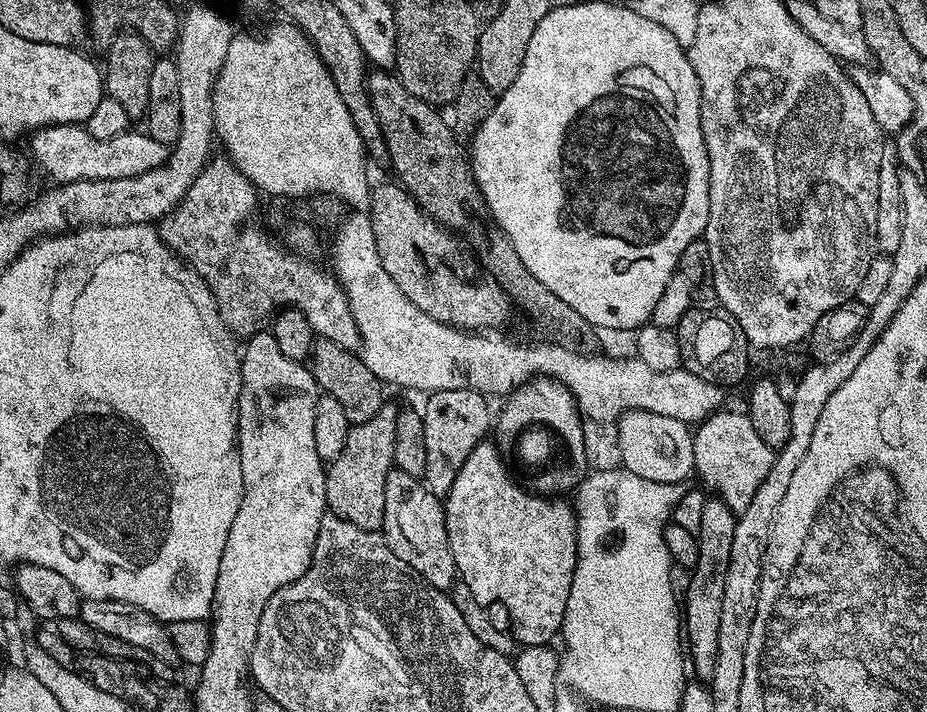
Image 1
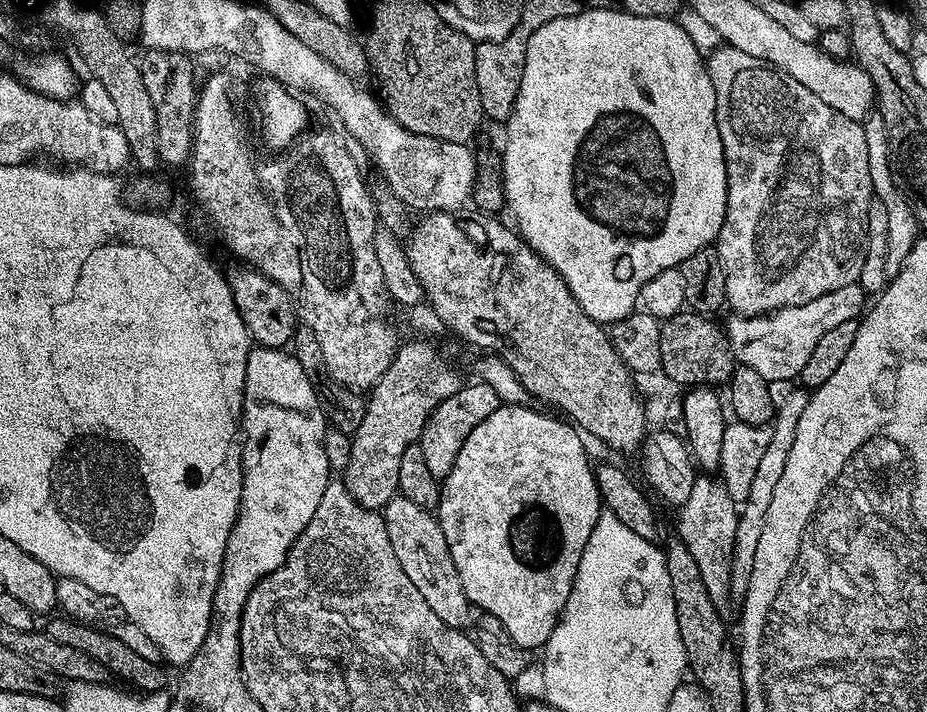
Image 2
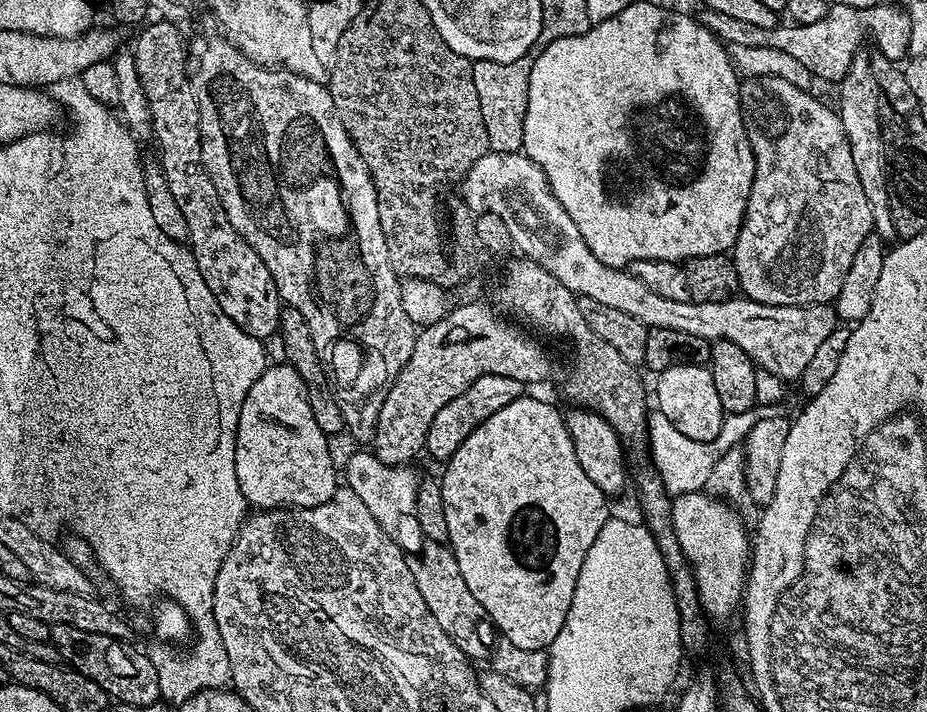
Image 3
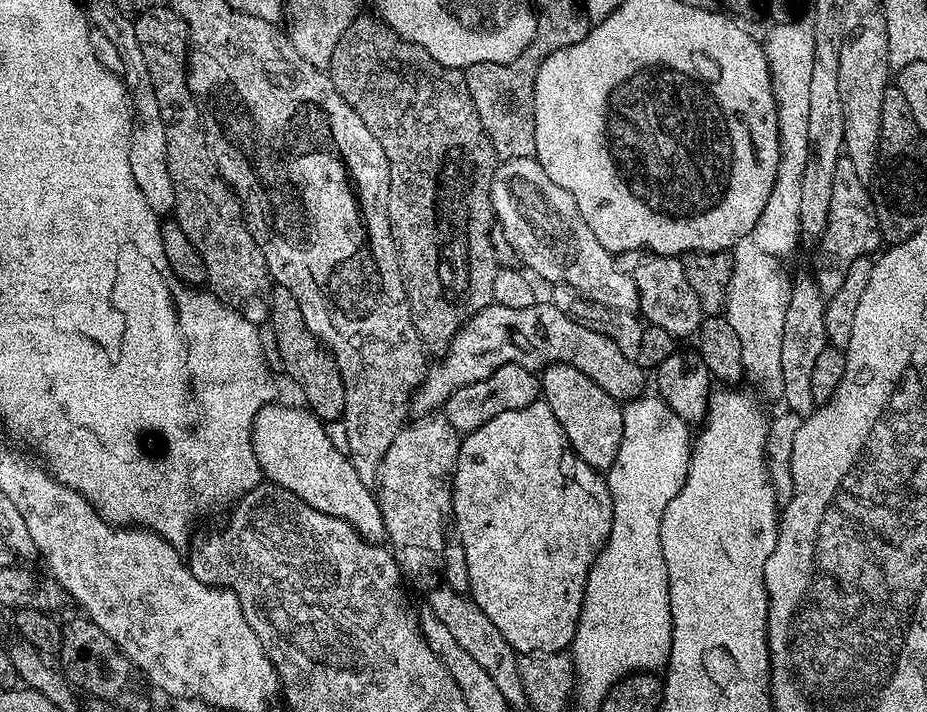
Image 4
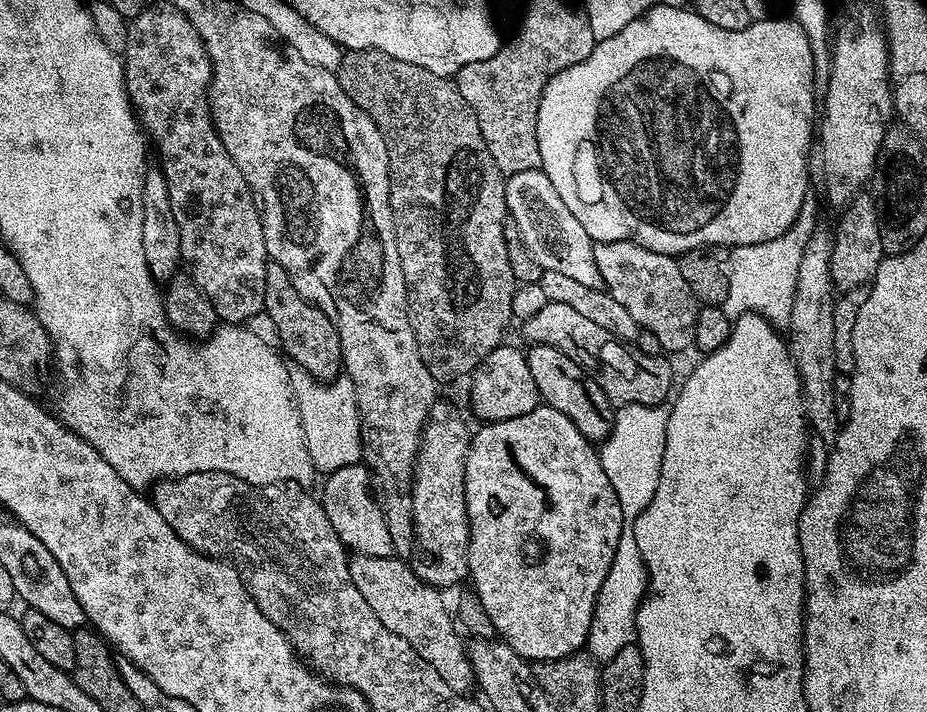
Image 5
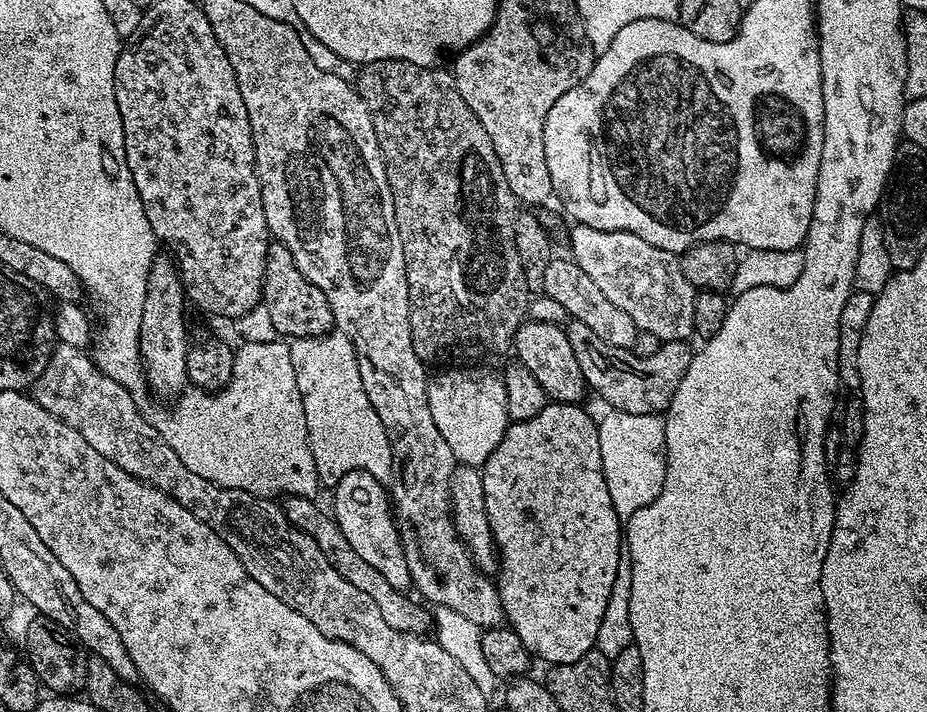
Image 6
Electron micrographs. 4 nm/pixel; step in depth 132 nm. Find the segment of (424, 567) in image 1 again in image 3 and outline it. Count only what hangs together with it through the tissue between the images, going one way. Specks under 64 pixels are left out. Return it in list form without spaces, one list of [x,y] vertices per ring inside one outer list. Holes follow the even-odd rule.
[[[425,540],[423,550],[415,558],[409,559],[408,565],[422,594],[422,602],[426,602],[430,614],[434,614],[438,626],[446,630],[454,646],[458,646],[458,650],[462,650],[473,662],[487,661],[494,647],[494,628],[482,610],[482,602],[478,602],[470,586],[466,586],[466,578],[462,578],[462,570],[458,570],[451,547]]]

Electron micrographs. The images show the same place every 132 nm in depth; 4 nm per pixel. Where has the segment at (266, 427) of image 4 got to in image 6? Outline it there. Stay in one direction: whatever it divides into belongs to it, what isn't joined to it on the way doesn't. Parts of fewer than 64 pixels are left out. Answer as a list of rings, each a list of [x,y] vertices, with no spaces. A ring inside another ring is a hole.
[[[354,470],[334,485],[336,497],[332,500],[331,515],[335,516],[346,542],[354,546],[361,558],[379,572],[390,572],[400,584],[410,584],[410,570],[406,566],[406,554],[400,545],[400,530],[394,515],[394,504],[389,489],[379,480],[362,470]]]

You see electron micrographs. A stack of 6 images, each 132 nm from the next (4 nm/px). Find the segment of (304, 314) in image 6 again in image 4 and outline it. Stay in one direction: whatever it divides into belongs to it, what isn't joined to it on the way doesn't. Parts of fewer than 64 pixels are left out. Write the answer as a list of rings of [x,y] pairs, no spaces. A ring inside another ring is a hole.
[[[276,284],[273,287],[267,323],[272,324],[278,340],[276,356],[284,363],[285,374],[300,387],[305,400],[303,403],[308,411],[314,413],[321,422],[339,421],[346,410],[346,390],[342,374],[331,352],[312,333],[310,326],[306,326],[306,318],[302,318],[302,306],[298,306],[298,298],[294,298],[294,294],[286,290],[286,286]]]

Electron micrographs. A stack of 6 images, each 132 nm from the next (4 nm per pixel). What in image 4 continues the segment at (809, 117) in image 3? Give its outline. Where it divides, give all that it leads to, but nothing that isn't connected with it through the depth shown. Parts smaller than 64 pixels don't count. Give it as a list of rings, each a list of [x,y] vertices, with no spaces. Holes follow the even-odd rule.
[[[841,158],[832,183],[828,225],[824,235],[815,245],[817,248],[814,279],[820,293],[825,298],[838,294],[842,282],[846,282],[846,270],[850,270],[850,262],[854,262],[860,256],[871,257],[881,244],[880,227],[876,221],[876,205],[872,202],[869,185],[862,178],[858,178],[854,166],[848,159]]]

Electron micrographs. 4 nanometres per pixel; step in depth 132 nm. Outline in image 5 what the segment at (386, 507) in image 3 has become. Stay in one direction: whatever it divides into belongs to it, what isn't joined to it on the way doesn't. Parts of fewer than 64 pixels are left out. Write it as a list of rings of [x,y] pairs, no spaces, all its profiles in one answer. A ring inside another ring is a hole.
[[[444,398],[437,399],[425,421],[420,452],[416,455],[416,471],[412,473],[412,521],[418,551],[410,567],[425,584],[441,590],[469,579],[466,458],[471,437],[471,429],[468,430],[457,410]]]

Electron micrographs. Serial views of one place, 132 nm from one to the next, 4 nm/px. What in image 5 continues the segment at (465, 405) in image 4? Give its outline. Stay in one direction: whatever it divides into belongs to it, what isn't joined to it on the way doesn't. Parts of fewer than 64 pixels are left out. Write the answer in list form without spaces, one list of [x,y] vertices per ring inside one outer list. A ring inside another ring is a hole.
[[[505,342],[500,347],[490,350],[490,354],[486,354],[483,362],[472,371],[472,408],[481,416],[481,421],[518,418],[541,407],[538,386],[534,386],[534,374],[530,374],[527,355],[523,351],[511,348],[510,344]]]

